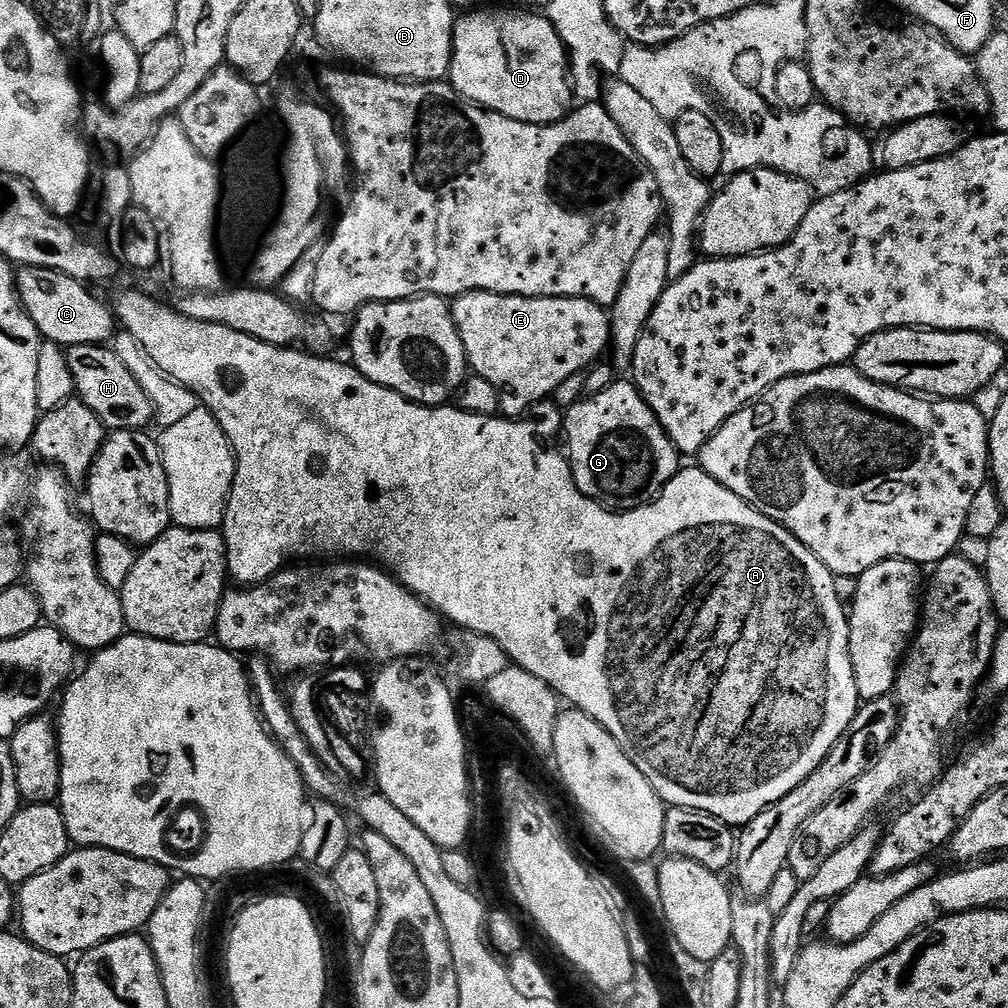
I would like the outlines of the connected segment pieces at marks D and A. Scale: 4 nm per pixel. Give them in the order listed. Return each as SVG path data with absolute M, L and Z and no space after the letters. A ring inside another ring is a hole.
M484 6L461 16L452 25L452 87L465 100L518 122L563 120L574 100L570 57L547 15Z
M144 292L122 293L117 298L116 304L114 303L114 315L119 327L123 331L129 332L134 338L134 342L140 344L140 349L148 356L148 361L163 376L167 376L176 384L181 384L186 390L190 390L195 394L197 401L207 408L210 414L214 414L218 426L222 426L222 430L230 442L232 452L236 456L236 473L232 483L232 492L228 495L228 505L224 511L222 531L228 551L228 574L233 581L236 580L237 585L251 586L266 582L271 576L278 574L293 562L308 562L313 558L367 558L383 568L385 572L395 576L404 587L409 588L415 596L420 597L428 607L436 609L445 621L453 620L457 624L455 626L457 629L477 632L479 636L494 638L494 642L498 642L498 646L502 646L502 650L508 655L509 661L515 667L534 674L534 678L542 678L542 682L546 682L546 686L550 686L556 691L557 697L563 698L565 701L568 699L572 703L569 705L573 709L585 712L587 716L597 720L614 737L618 746L622 746L622 750L628 755L630 762L634 762L634 766L638 766L638 770L642 770L642 774L646 774L650 786L654 786L654 790L660 795L665 805L674 808L693 808L696 812L709 812L711 816L729 826L743 826L750 823L764 808L769 808L774 802L786 798L786 794L790 794L790 790L794 790L794 786L806 782L806 778L810 774L814 774L814 770L818 770L818 766L826 758L826 754L830 754L834 742L838 742L838 738L842 738L846 726L850 726L850 722L856 717L857 710L862 706L858 686L854 682L854 666L850 662L849 613L846 611L845 601L838 598L838 590L834 590L836 577L826 566L822 566L822 562L818 562L818 558L809 548L802 546L802 542L798 542L798 538L794 538L778 522L766 518L758 509L752 508L742 498L738 498L738 494L726 490L726 486L722 486L714 478L710 478L710 474L706 474L703 468L699 466L693 466L693 468L681 467L676 477L660 491L660 495L656 499L649 500L647 504L642 504L639 508L613 510L598 503L597 500L586 498L586 494L582 494L578 490L578 486L572 481L572 469L569 461L561 453L560 457L554 449L547 448L540 441L535 426L528 421L528 418L501 418L499 415L479 416L473 412L465 412L459 406L425 408L422 404L413 404L411 400L402 398L394 390L370 382L370 378L363 376L357 368L352 367L351 363L339 364L336 360L323 360L320 357L323 355L309 354L307 351L297 350L292 346L267 344L258 338L250 338L250 334L230 330L230 326L198 322L194 318L186 318L182 313L176 311L171 303L163 304L162 301L155 300L154 297L147 296Z

